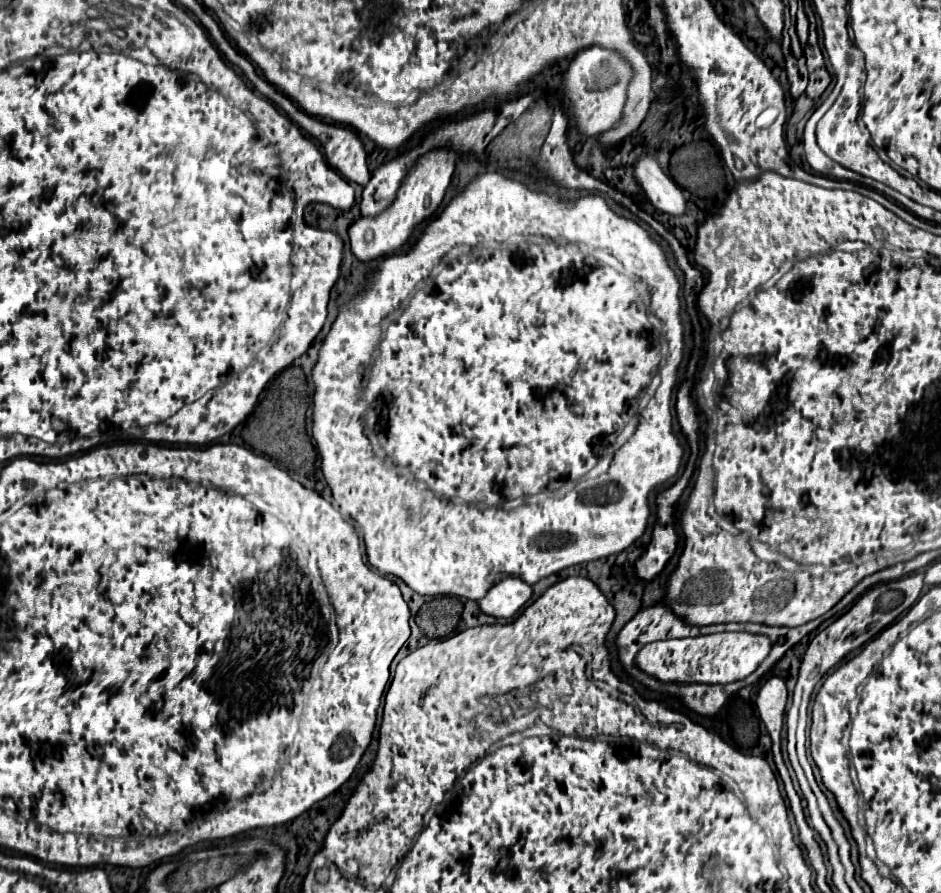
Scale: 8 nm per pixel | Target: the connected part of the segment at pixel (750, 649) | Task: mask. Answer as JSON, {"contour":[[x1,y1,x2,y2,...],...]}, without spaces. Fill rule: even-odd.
{"contour":[[714,633,692,639,670,639,644,645,634,663,640,671,662,683,702,683,702,685,726,685,746,679,768,657,772,641,764,635,752,633]]}

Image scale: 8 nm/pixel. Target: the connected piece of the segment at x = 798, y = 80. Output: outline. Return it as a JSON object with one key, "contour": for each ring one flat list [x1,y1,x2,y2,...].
{"contour":[[786,53,786,71,788,71,788,81,790,81,790,95,792,99,798,99,808,85,808,69,806,69,806,59,804,57,794,57,794,53]]}

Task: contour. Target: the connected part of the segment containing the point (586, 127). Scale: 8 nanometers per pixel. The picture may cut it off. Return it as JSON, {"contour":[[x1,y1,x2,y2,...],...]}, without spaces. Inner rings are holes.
{"contour":[[590,47,568,63,566,75,562,77,560,93,572,107,572,121,580,135,584,137,598,135,610,129,622,117,622,107,626,101,626,87,630,77,632,71,628,63,616,53,600,47]]}

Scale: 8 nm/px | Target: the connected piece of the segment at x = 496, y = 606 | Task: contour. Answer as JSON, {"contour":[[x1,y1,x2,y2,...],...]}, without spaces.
{"contour":[[504,577,492,589,478,601,478,607,482,613,498,617,498,619,510,619,514,617,524,603,532,597,532,587,516,577]]}

